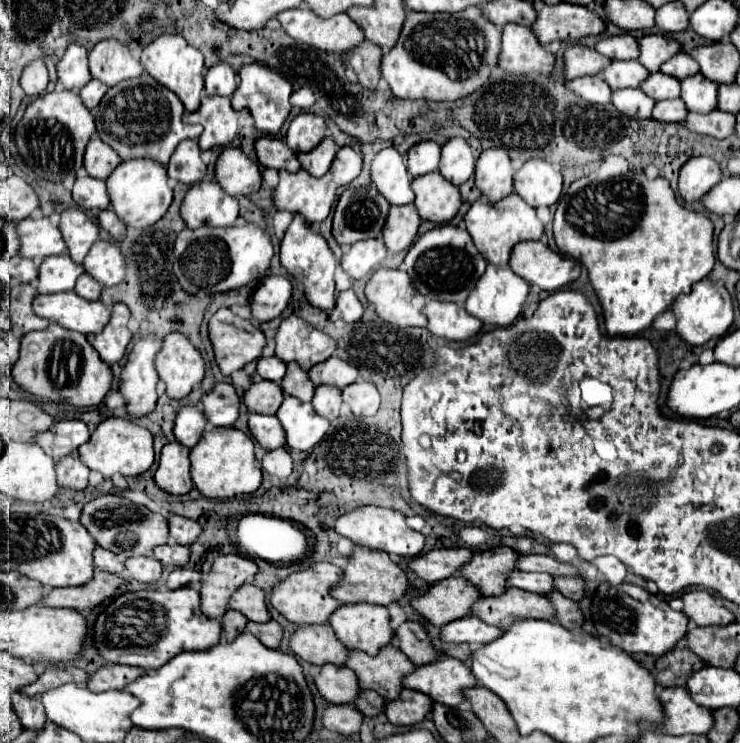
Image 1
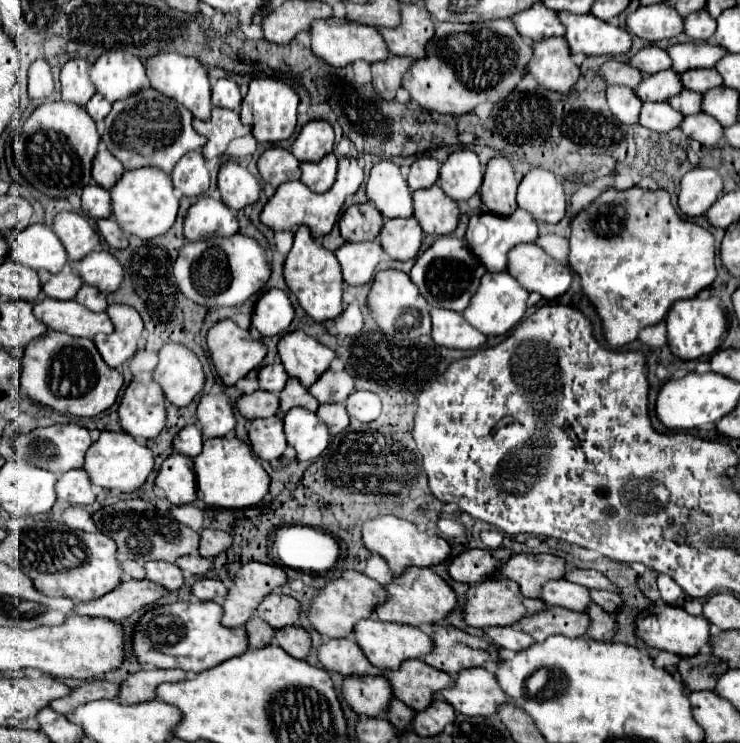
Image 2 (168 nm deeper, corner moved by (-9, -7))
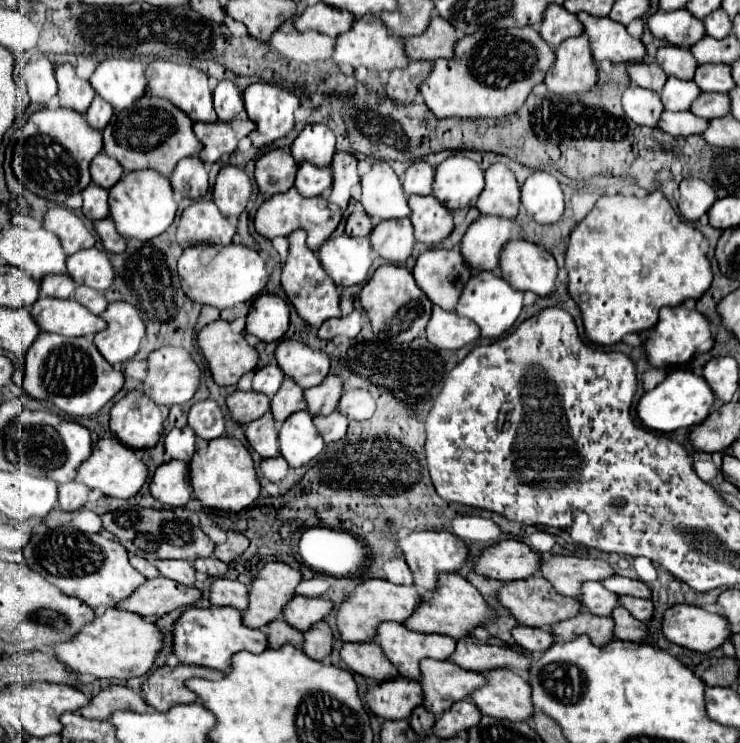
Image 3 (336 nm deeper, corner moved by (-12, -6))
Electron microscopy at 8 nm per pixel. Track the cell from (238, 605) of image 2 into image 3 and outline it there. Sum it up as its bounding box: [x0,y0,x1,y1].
[242,563,302,627]

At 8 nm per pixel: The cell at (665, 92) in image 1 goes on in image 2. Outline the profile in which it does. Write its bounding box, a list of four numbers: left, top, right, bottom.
[669,90,701,116]

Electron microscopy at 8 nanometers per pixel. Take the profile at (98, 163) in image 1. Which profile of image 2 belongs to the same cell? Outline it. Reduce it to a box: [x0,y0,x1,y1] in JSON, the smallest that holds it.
[91,148,123,190]

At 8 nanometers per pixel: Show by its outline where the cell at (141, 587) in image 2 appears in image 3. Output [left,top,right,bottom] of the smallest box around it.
[116,577,200,619]

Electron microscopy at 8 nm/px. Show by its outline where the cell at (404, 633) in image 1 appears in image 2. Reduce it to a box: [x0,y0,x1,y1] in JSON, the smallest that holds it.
[423,624,499,676]

